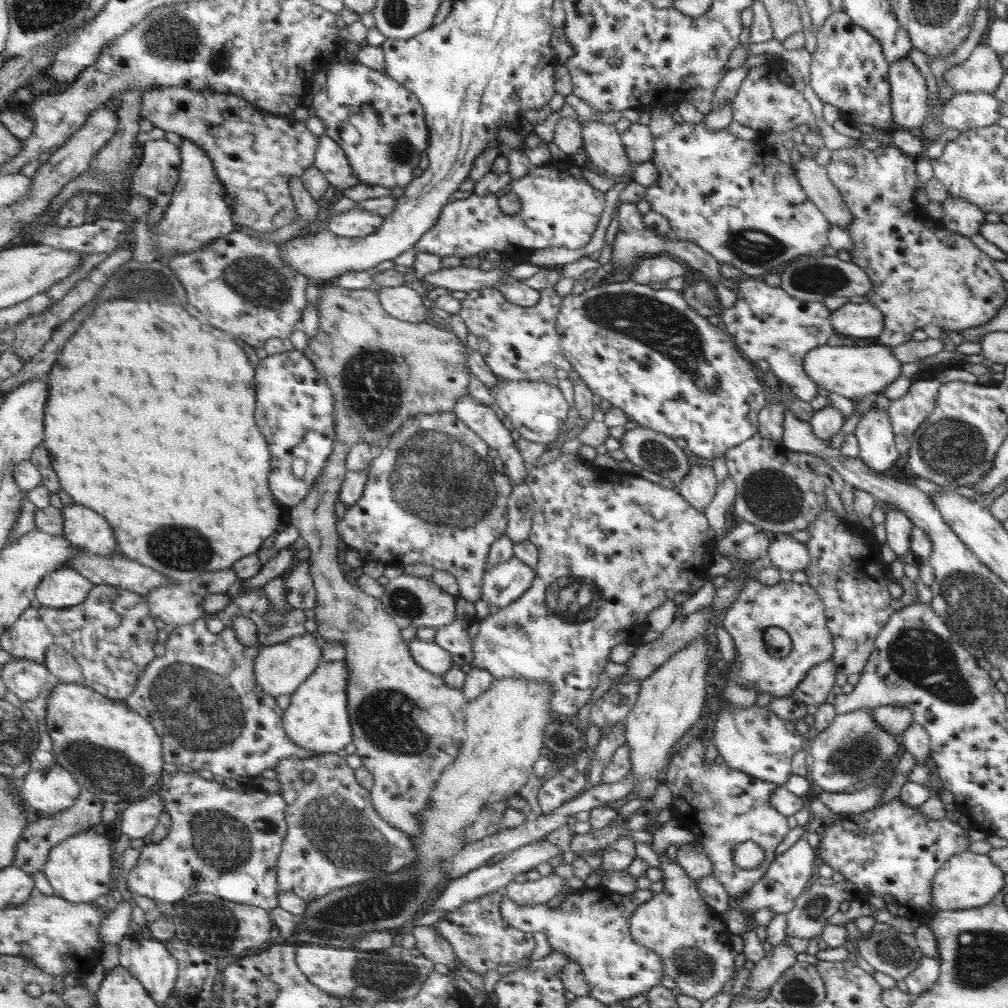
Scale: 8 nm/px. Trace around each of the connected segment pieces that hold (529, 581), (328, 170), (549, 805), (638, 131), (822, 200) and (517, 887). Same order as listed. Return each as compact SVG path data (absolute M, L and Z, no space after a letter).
M513 554L509 562L499 562L485 568L481 590L483 600L493 612L505 610L513 602L519 602L519 598L531 590L537 578L537 570Z
M323 134L319 136L319 148L317 148L317 158L315 158L315 168L321 170L321 174L327 178L327 182L337 188L351 188L359 186L359 180L353 176L349 168L349 158L343 146L335 142L335 138Z
M569 766L555 778L551 778L549 782L543 784L537 804L543 812L543 816L553 816L557 810L561 810L563 804L573 802L581 792L587 790L587 772L577 774L575 768Z
M645 120L631 124L623 134L621 134L621 142L625 146L625 154L631 162L639 164L639 162L647 162L653 158L653 140L655 136L651 134L649 126L645 124Z
M811 158L799 160L795 178L801 186L801 190L807 194L807 198L821 210L821 214L827 218L831 226L847 230L851 226L853 214L849 212L845 200L841 198L839 190L833 188L833 184L825 176L825 168L817 166L817 162Z
M553 872L553 874L543 874L543 878L539 878L539 880L529 880L527 878L527 882L511 882L503 890L503 894L509 896L511 900L523 904L523 906L535 906L535 904L545 906L559 892L563 892L569 882L573 882L573 880L557 876Z

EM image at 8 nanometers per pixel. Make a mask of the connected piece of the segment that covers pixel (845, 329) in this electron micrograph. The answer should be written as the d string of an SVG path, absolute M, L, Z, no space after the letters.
M847 302L839 310L831 312L829 318L835 334L839 332L841 336L853 336L853 338L877 338L883 334L885 320L883 314L879 314L879 308L863 302L863 304L851 304Z

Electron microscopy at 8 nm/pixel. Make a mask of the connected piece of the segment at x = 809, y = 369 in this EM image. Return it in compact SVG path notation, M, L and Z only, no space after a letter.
M877 342L871 346L855 348L855 346L819 346L805 354L803 368L807 376L817 384L821 392L837 392L847 398L861 398L867 394L879 394L887 384L895 382L901 376L903 362L895 358L893 350L887 346L879 346Z

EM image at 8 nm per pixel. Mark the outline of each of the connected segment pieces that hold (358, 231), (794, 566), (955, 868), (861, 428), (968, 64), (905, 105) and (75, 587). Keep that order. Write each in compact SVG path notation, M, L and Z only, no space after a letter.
M355 208L353 212L339 214L327 222L327 230L335 232L337 236L347 236L347 238L365 238L375 232L385 224L385 216L371 212L371 210L361 210Z
M777 536L771 540L769 550L767 550L769 560L783 570L789 570L793 574L795 570L805 570L809 564L809 552L805 544L793 540L791 536Z
M961 852L951 856L935 874L931 884L931 904L941 910L971 910L985 906L999 894L999 890L1005 886L1003 882L1005 872L1001 872L987 854L973 854L973 852Z
M865 412L853 434L859 444L857 458L875 474L891 470L895 460L901 458L895 448L895 432L891 430L887 412Z
M977 44L967 60L953 70L945 72L945 82L953 94L993 94L1003 78L1001 56L991 52L989 46Z
M905 54L889 64L891 116L897 128L915 132L925 120L927 86L917 66Z
M57 570L47 574L47 578L37 588L37 600L41 606L49 608L73 608L83 606L87 598L95 590L95 584L81 576L75 570Z

